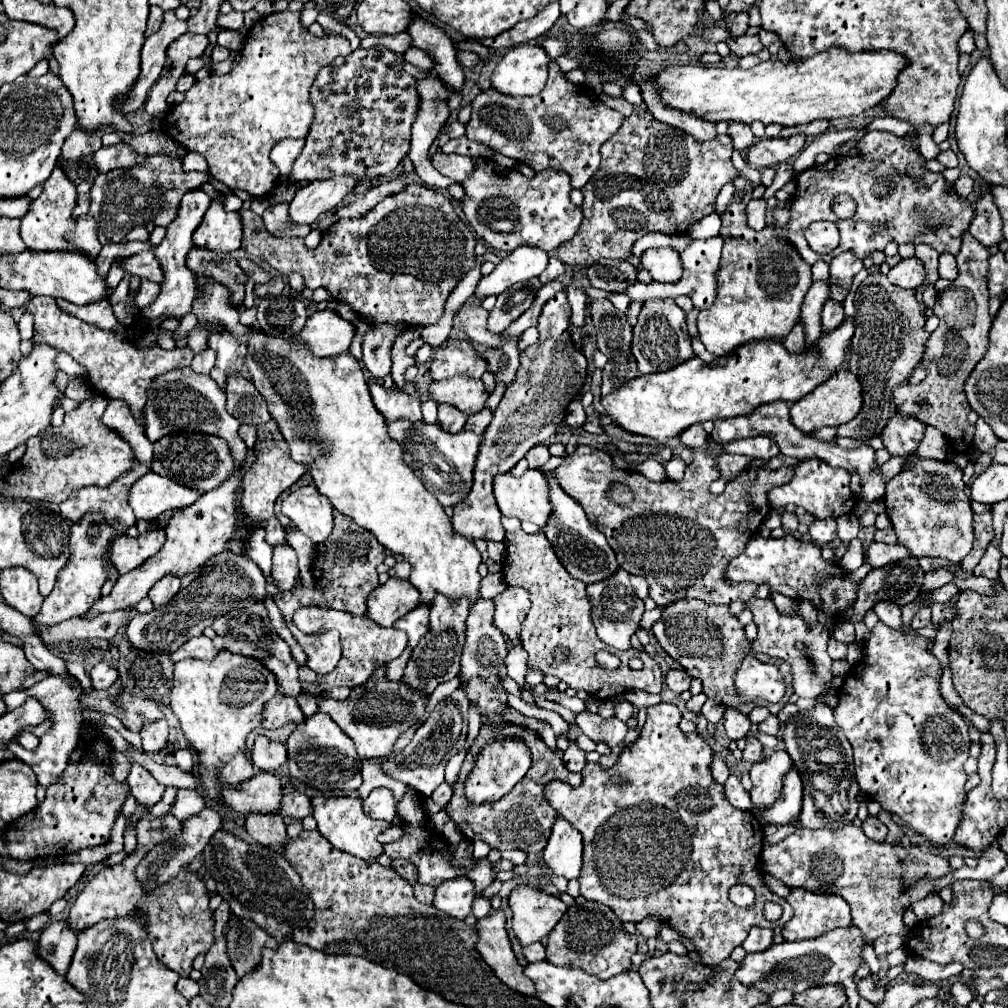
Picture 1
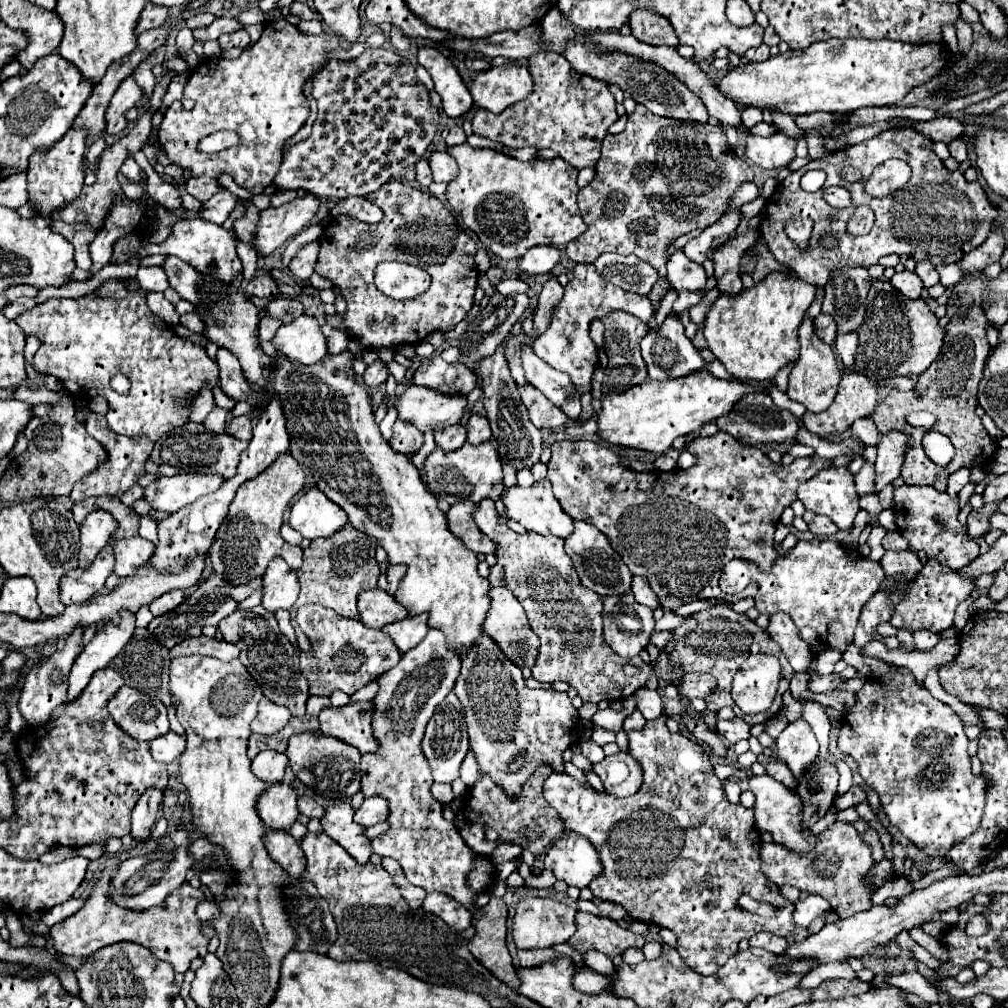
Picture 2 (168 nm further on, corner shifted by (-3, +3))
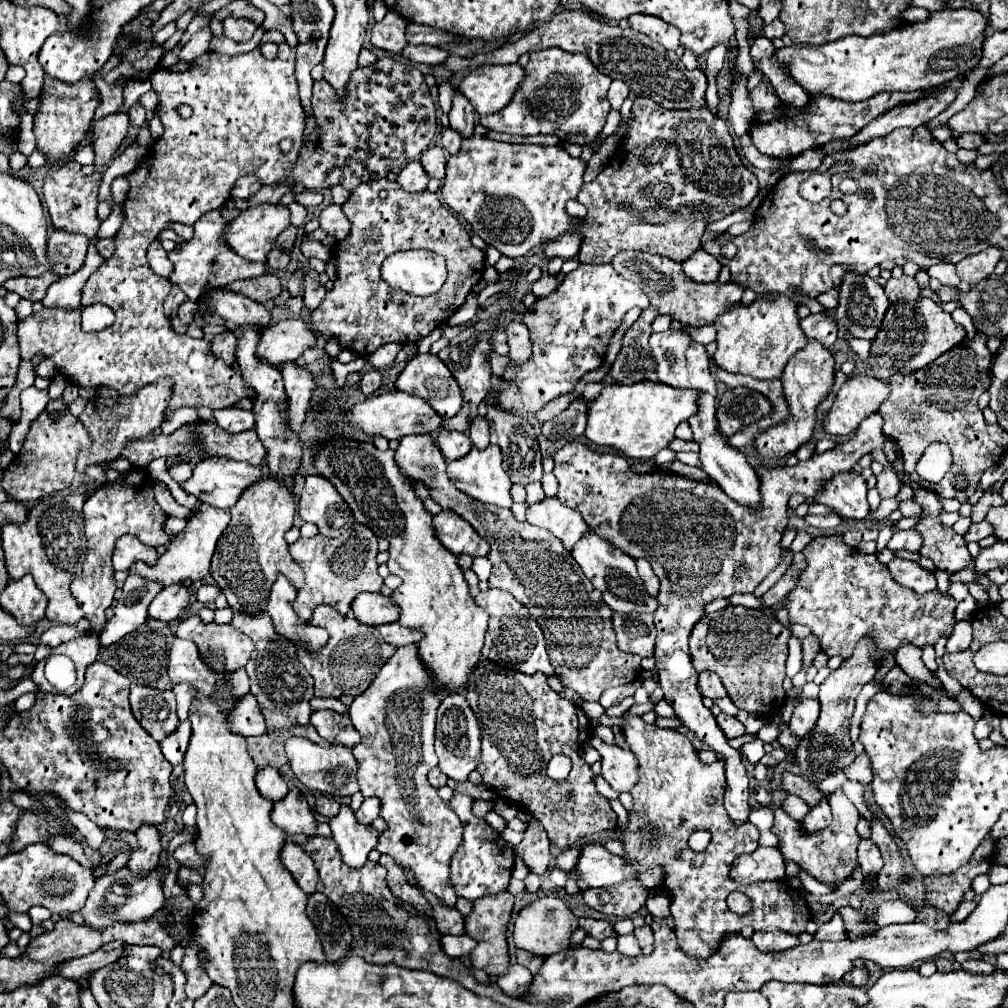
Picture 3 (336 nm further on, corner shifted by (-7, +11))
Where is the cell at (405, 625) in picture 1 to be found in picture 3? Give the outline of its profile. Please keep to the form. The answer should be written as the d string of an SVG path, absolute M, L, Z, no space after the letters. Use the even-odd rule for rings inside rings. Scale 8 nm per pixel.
M387 623L387 625L379 625L379 633L383 635L383 639L395 647L403 647L403 645L411 645L411 643L419 643L423 639L423 633L419 629L407 629L401 627L399 623Z

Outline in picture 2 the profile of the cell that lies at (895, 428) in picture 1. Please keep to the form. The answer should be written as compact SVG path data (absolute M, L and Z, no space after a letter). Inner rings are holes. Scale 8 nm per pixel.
M891 431L891 433L881 435L881 439L877 443L879 455L875 461L877 491L881 491L887 483L891 483L893 479L899 477L903 461L905 461L905 453L909 449L909 441L911 441L911 435L907 435L903 431Z

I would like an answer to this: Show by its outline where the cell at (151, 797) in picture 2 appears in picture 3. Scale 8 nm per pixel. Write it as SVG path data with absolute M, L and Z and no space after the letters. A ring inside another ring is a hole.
M143 825L137 831L137 841L139 841L139 851L135 851L125 867L135 873L135 877L147 877L147 873L153 873L157 869L159 853L161 853L161 835L157 827L153 825Z

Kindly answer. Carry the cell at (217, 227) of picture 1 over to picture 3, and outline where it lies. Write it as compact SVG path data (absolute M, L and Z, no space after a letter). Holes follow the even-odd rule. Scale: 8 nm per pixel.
M215 209L211 213L205 213L199 221L195 221L195 235L191 241L177 245L175 251L169 253L169 259L173 263L173 273L169 275L169 281L173 285L179 285L179 289L183 289L183 293L191 299L197 301L207 289L213 287L225 287L237 279L253 279L259 275L265 275L265 263L255 263L255 261L247 261L243 257L239 257L237 253L233 253L225 243L223 243L223 225L227 225L227 221L221 217L221 209Z

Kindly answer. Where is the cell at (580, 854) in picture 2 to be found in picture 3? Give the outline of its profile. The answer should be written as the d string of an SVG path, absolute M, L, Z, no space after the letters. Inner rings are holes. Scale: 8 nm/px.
M587 843L583 847L577 869L589 887L611 887L619 885L621 881L635 879L635 869L625 865L621 857L611 855L599 843Z

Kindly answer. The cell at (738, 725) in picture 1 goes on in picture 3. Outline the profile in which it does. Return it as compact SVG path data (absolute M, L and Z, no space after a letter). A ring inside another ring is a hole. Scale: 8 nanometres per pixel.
M719 713L719 715L717 715L717 725L723 729L723 733L725 733L727 739L735 739L735 737L745 735L743 723L741 723L739 719L735 719L735 717L725 715L725 713Z

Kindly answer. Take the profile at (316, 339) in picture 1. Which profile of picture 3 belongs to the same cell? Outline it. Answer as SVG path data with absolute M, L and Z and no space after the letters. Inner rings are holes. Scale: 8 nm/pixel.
M287 319L261 329L259 349L255 349L255 353L277 367L285 361L299 359L303 351L313 345L315 335L307 329L307 323L301 319Z

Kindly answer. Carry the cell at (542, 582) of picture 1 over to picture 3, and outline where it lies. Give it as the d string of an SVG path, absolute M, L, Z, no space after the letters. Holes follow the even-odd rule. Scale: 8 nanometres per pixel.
M407 435L401 439L395 451L395 463L403 469L413 485L419 481L429 489L429 497L439 503L441 511L453 511L463 517L471 527L489 543L487 559L493 569L489 575L489 587L499 587L517 597L531 617L539 623L551 665L559 681L575 689L585 701L599 701L601 693L609 687L631 683L641 673L641 657L623 653L615 641L615 629L611 623L611 609L603 605L599 591L587 581L581 567L573 561L571 553L565 551L561 541L549 531L519 523L511 509L497 505L483 505L471 501L465 493L459 493L447 477L447 463L429 435Z

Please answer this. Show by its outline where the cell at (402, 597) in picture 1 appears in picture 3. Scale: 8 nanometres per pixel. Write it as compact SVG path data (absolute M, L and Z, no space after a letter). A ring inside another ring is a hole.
M361 593L353 605L353 615L363 625L383 625L399 619L399 607L389 601L387 595L381 593Z

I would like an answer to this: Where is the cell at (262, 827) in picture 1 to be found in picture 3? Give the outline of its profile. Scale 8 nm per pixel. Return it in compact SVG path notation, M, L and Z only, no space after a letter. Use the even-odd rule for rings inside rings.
M285 843L283 851L281 851L281 863L289 869L289 873L295 877L297 885L307 893L315 893L317 891L317 883L319 883L319 875L315 865L311 863L311 857L303 851L301 845L295 843Z

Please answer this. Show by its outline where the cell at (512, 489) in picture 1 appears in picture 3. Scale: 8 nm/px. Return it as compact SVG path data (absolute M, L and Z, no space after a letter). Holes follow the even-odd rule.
M547 497L541 503L529 507L527 521L553 533L567 551L573 551L575 543L587 533L587 523L581 513L565 507L557 497Z

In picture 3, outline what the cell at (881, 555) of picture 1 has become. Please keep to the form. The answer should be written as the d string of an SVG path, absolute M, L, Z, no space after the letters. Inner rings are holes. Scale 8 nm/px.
M891 559L891 563L887 565L891 577L907 587L907 589L913 589L915 593L929 593L929 591L935 591L937 587L937 581L935 581L935 575L931 571L925 571L921 569L915 561L905 561L905 559Z

